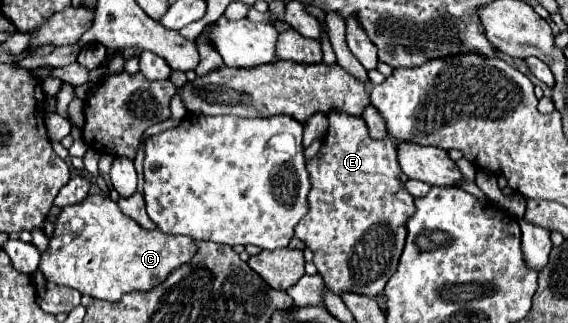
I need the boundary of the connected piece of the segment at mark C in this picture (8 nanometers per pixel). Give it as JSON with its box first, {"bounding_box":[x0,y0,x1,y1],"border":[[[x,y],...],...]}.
{"bounding_box":[40,195,196,301],"border":[[[88,195],[82,203],[68,205],[54,221],[54,235],[48,249],[40,251],[40,271],[48,283],[78,289],[82,295],[118,301],[128,291],[148,291],[162,283],[170,271],[188,263],[196,253],[190,237],[162,235],[158,229],[148,231],[126,217],[116,201],[104,195]]]}

